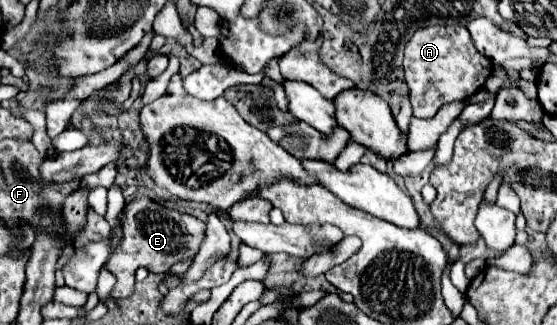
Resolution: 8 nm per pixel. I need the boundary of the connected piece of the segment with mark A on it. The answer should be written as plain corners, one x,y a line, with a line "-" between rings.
431,25
420,28
408,40
404,50
404,72
414,116
432,118
442,104
468,100
478,92
478,88
484,88
484,82
492,72
492,64
474,48
474,40
470,40
466,26

